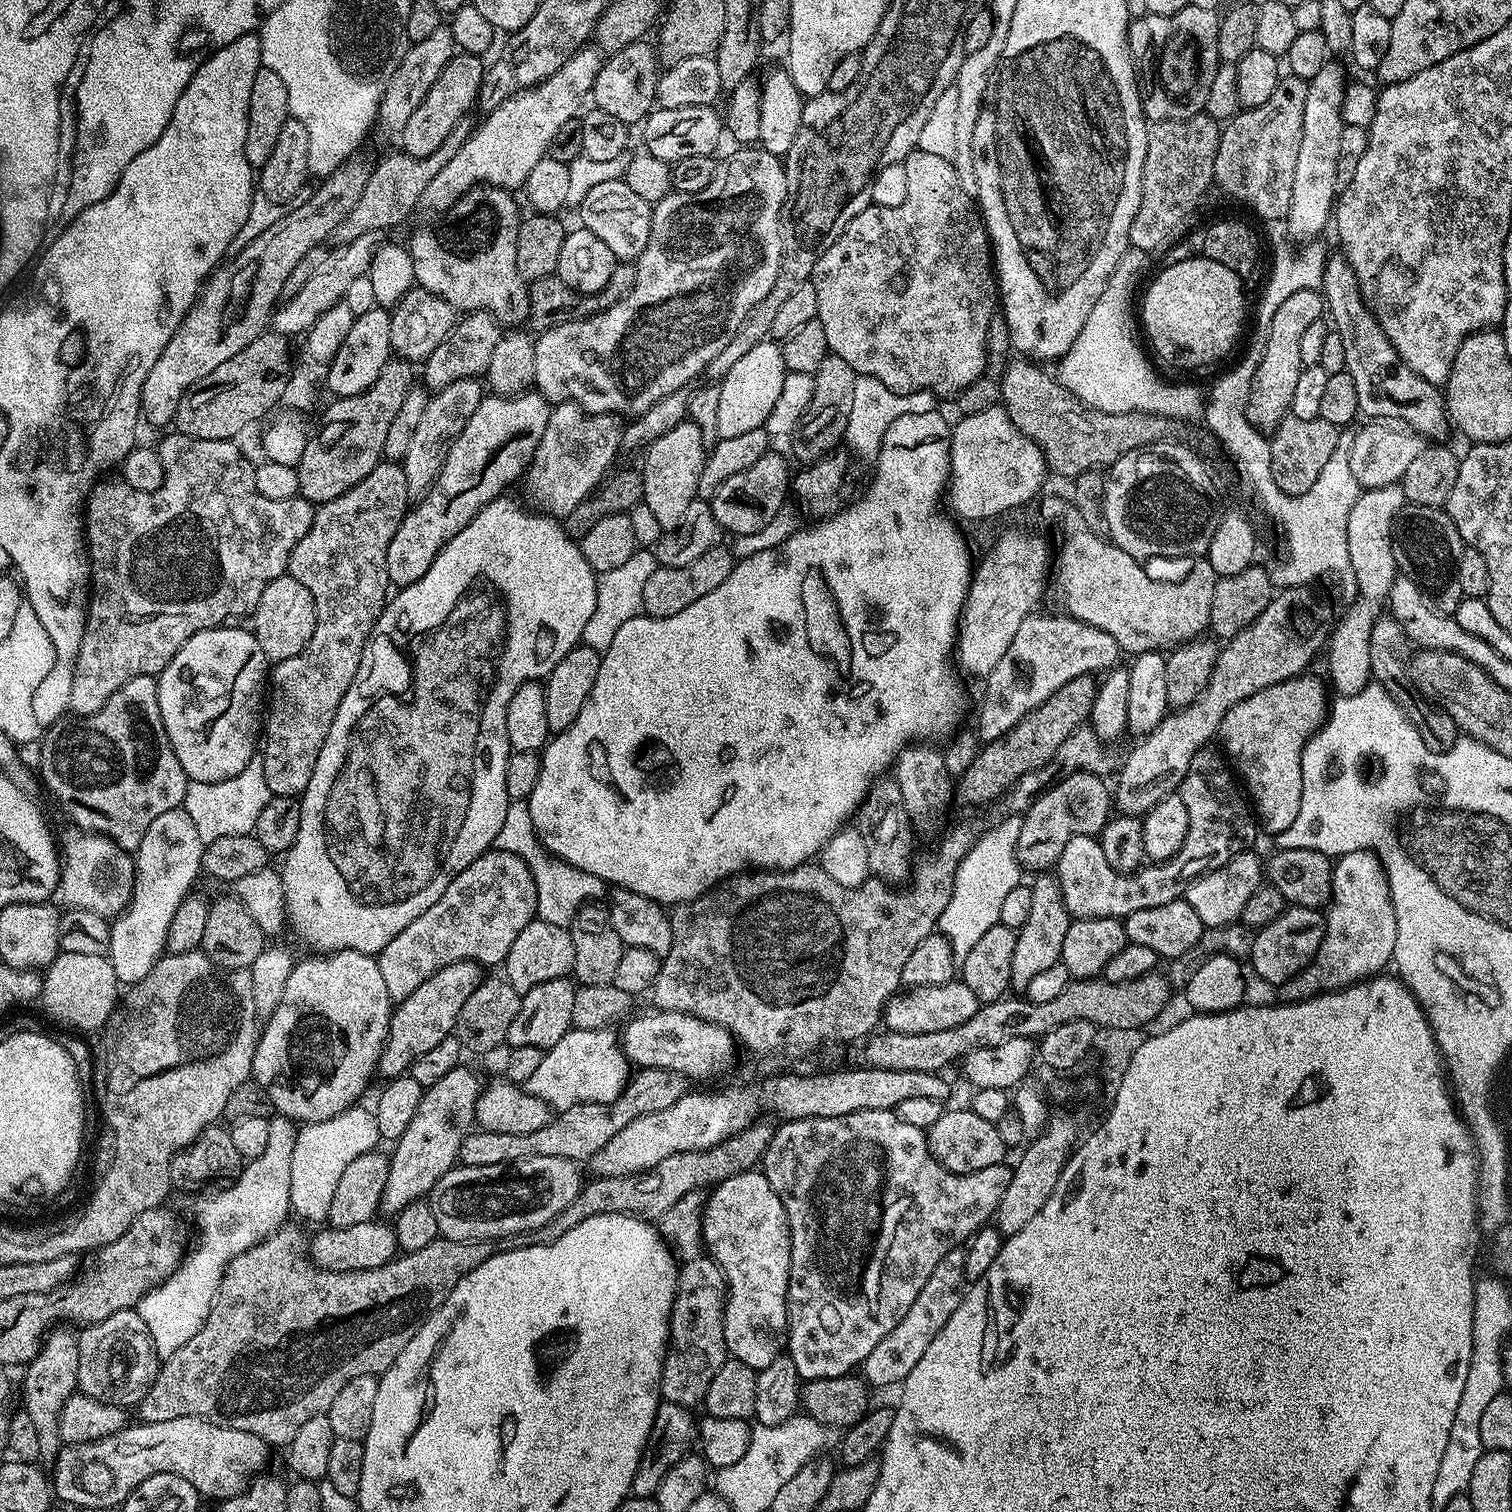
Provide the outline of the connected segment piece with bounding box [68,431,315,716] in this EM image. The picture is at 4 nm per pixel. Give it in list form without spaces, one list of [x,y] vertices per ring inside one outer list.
[[[173,431],[172,436],[164,436],[158,443],[160,461],[164,471],[164,481],[158,490],[139,492],[123,482],[104,484],[100,482],[88,494],[86,507],[82,513],[86,529],[86,551],[90,561],[90,599],[88,601],[88,621],[84,624],[81,645],[77,648],[76,661],[73,664],[73,682],[70,685],[68,707],[75,715],[89,716],[98,710],[114,694],[114,690],[122,687],[130,678],[139,676],[155,677],[170,662],[170,658],[194,634],[206,628],[215,628],[225,622],[232,622],[235,616],[247,617],[256,611],[258,598],[262,598],[262,590],[274,578],[285,575],[288,571],[288,556],[294,546],[308,533],[315,512],[310,501],[297,494],[294,498],[274,502],[270,498],[262,498],[252,484],[252,472],[244,472],[244,460],[240,457],[240,448],[235,439],[231,440],[196,440],[193,436],[184,436]]]

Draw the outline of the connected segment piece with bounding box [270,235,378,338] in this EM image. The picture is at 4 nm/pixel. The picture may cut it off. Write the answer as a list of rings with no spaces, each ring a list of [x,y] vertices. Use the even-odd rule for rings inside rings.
[[[375,235],[354,238],[349,240],[347,244],[335,245],[331,249],[333,252],[329,256],[327,253],[317,264],[314,274],[310,274],[310,278],[306,278],[306,282],[302,282],[302,288],[293,296],[287,297],[271,313],[271,331],[277,332],[285,338],[293,338],[292,336],[296,335],[299,337],[308,331],[324,311],[345,299],[344,291],[351,286],[352,280],[358,279],[359,276],[361,279],[367,273],[372,253],[377,245],[378,240]]]

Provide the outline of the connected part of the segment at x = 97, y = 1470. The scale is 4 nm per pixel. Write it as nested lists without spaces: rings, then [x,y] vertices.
[[[187,1416],[186,1418],[170,1418],[170,1422],[136,1422],[125,1426],[119,1432],[103,1436],[101,1440],[85,1444],[70,1444],[61,1447],[56,1455],[50,1471],[50,1487],[55,1499],[65,1500],[76,1508],[112,1508],[123,1505],[124,1500],[146,1478],[154,1474],[169,1472],[186,1478],[196,1487],[201,1497],[213,1496],[213,1501],[227,1500],[229,1496],[238,1496],[245,1491],[246,1481],[257,1475],[260,1468],[268,1460],[269,1445],[260,1436],[250,1434],[246,1430],[234,1430],[226,1426],[211,1424],[209,1420]]]

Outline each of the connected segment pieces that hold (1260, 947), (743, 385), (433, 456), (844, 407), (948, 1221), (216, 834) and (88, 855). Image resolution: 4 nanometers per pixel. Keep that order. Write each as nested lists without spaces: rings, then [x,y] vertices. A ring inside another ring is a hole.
[[[1285,907],[1274,922],[1259,929],[1252,938],[1250,961],[1252,968],[1268,984],[1279,986],[1296,976],[1314,958],[1318,946],[1324,941],[1325,913],[1315,908]]]
[[[767,340],[759,343],[749,353],[744,354],[741,361],[736,362],[733,369],[728,371],[719,383],[720,401],[717,415],[719,439],[734,438],[744,431],[763,427],[778,400],[786,372],[780,347],[775,341]]]
[[[479,379],[450,382],[445,388],[435,389],[429,395],[426,411],[422,413],[422,419],[418,422],[418,430],[414,430],[414,439],[410,441],[410,446],[400,461],[409,495],[423,495],[427,487],[432,484],[444,465],[448,445],[464,429],[470,414],[474,414],[474,410],[485,395],[485,385]]]
[[[829,354],[822,358],[822,366],[814,374],[814,398],[810,398],[810,406],[806,414],[802,414],[800,425],[790,437],[792,443],[791,455],[807,466],[815,461],[823,460],[833,451],[836,443],[844,440],[844,431],[850,422],[850,409],[854,402],[855,370],[843,358]]]
[[[858,1110],[854,1114],[842,1114],[841,1116],[831,1116],[830,1118],[815,1116],[814,1118],[790,1120],[781,1123],[781,1125],[781,1128],[777,1127],[773,1131],[770,1146],[764,1151],[762,1171],[764,1177],[770,1182],[770,1186],[774,1186],[774,1190],[786,1210],[788,1229],[790,1230],[790,1282],[788,1283],[788,1338],[786,1341],[786,1354],[794,1362],[801,1381],[807,1382],[810,1380],[821,1380],[822,1378],[847,1376],[853,1370],[859,1369],[863,1365],[864,1359],[870,1354],[870,1350],[874,1350],[874,1346],[878,1346],[878,1342],[882,1342],[882,1338],[886,1338],[886,1334],[890,1334],[890,1330],[894,1330],[894,1326],[898,1326],[898,1322],[902,1322],[902,1317],[906,1314],[906,1310],[910,1310],[910,1306],[914,1306],[914,1298],[918,1298],[918,1294],[922,1294],[922,1286],[926,1286],[926,1278],[930,1278],[930,1274],[934,1274],[934,1266],[938,1266],[938,1262],[942,1262],[942,1258],[946,1258],[946,1254],[955,1252],[961,1246],[967,1245],[972,1237],[995,1217],[998,1206],[1002,1202],[1002,1194],[1006,1194],[1006,1186],[1010,1186],[1012,1168],[1007,1163],[1003,1163],[986,1166],[986,1170],[974,1170],[973,1172],[951,1172],[946,1170],[934,1159],[932,1151],[928,1149],[928,1137],[925,1129],[904,1122],[892,1110]]]
[[[255,755],[234,778],[216,783],[189,781],[182,807],[197,827],[200,840],[208,843],[214,838],[244,836],[255,829],[259,814],[272,797],[264,785],[263,773],[263,759]]]
[[[72,829],[62,840],[62,867],[58,885],[59,903],[78,910],[94,910],[105,918],[115,917],[123,911],[132,894],[134,860],[124,849],[119,848],[109,836],[91,830]]]

